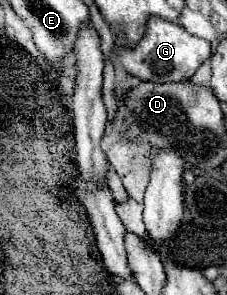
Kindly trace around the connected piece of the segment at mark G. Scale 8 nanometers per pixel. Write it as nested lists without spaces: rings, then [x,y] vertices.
[[[153,16],[147,22],[145,36],[137,48],[129,50],[123,48],[121,42],[117,42],[115,60],[135,78],[139,80],[151,80],[151,82],[183,82],[189,80],[197,68],[211,56],[211,44],[203,38],[191,36],[183,26],[175,22],[167,22],[163,18]]]

